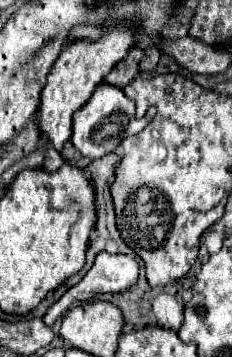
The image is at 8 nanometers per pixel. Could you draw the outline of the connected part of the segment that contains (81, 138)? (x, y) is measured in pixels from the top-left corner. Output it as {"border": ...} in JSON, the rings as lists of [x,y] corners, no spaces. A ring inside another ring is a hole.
{"border":[[[100,83],[94,89],[88,103],[74,113],[74,133],[72,133],[70,141],[74,143],[74,147],[84,157],[100,159],[100,157],[112,153],[126,137],[132,137],[132,135],[140,133],[156,114],[156,108],[152,106],[145,117],[136,119],[135,111],[135,102],[128,99],[122,89],[114,89],[112,85]]]}

